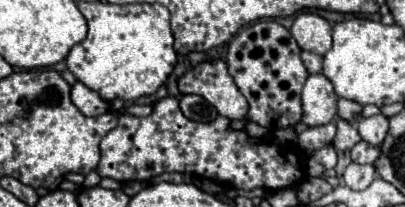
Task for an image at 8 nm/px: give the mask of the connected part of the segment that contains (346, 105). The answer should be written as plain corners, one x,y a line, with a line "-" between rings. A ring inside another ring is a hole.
340,98
340,100
338,100
338,116
340,116
342,120
346,120
346,122
350,122
350,124
352,124
352,122
356,124
360,112
362,112
362,106
360,106
358,102
352,102
352,100
346,100
346,98

